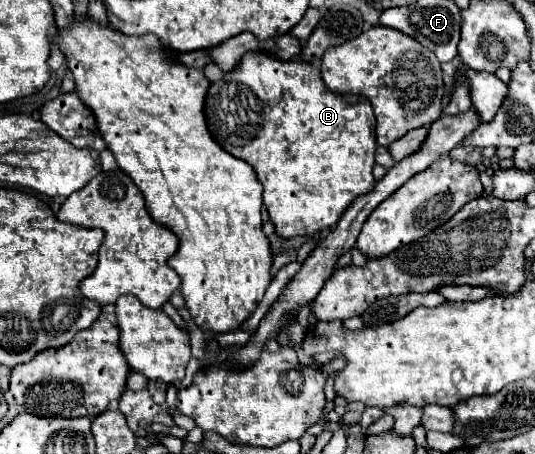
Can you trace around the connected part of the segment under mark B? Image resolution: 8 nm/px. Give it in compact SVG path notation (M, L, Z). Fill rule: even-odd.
M249 53L245 55L245 59L241 61L241 67L237 67L237 71L227 73L223 79L219 79L217 83L211 83L207 97L205 97L205 119L207 119L207 127L209 133L213 135L213 139L233 157L249 163L255 173L259 183L263 185L263 203L269 211L269 217L275 225L275 233L283 239L291 239L291 237L299 237L299 235L315 235L325 227L335 227L337 221L341 219L341 215L345 213L345 209L361 195L373 191L375 187L375 177L373 177L373 165L375 165L375 149L377 149L377 141L375 141L375 113L373 107L369 103L369 99L365 99L363 95L335 95L331 93L323 79L321 73L315 65L305 63L305 61L279 61L267 53Z

